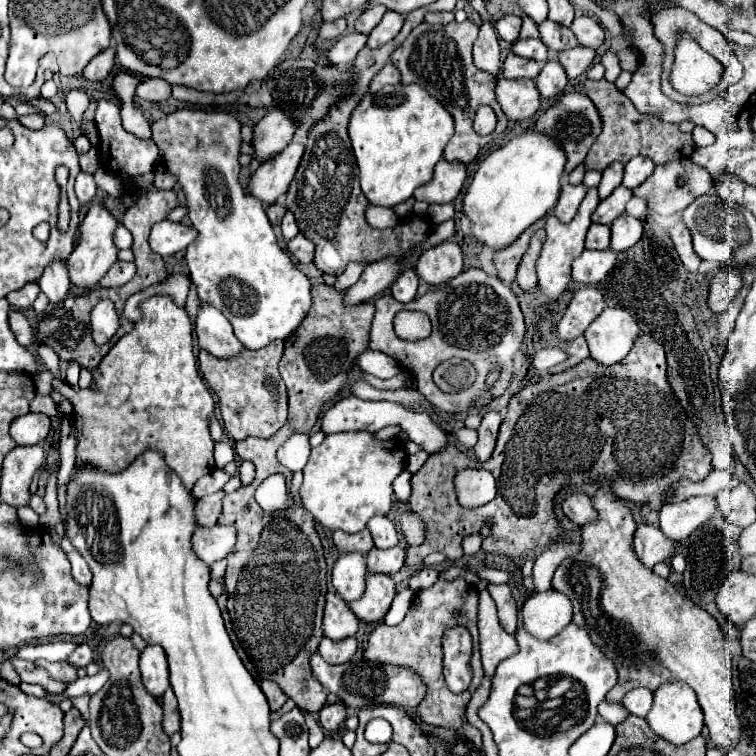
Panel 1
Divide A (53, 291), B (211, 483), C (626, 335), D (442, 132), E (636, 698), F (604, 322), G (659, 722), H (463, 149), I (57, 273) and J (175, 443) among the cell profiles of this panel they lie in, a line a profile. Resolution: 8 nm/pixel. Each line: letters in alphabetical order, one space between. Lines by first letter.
A I
B
C F
D
E
G
H
J

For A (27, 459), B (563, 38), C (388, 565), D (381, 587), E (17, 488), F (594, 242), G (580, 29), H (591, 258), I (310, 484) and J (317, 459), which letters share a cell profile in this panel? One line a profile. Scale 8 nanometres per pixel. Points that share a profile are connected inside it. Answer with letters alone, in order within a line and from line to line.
A E
B
C
D
F
G
H
I J

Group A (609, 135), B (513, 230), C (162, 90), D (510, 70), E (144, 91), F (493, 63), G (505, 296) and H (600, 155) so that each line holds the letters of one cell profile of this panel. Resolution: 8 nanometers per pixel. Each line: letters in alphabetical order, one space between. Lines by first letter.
A H
B
C E
D
F
G

